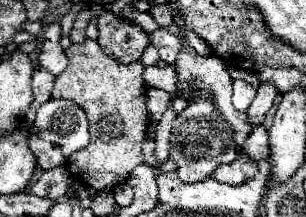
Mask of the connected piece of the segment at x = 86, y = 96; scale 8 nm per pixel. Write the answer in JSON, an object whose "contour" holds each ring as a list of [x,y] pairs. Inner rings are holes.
{"contour":[[[86,39],[84,43],[70,45],[66,51],[68,67],[54,79],[52,99],[72,99],[88,115],[90,121],[90,143],[84,151],[72,153],[66,167],[74,179],[82,181],[94,191],[116,187],[124,183],[132,169],[144,161],[142,145],[148,131],[148,109],[146,109],[146,87],[142,85],[140,63],[118,63],[110,59],[96,41]]]}

